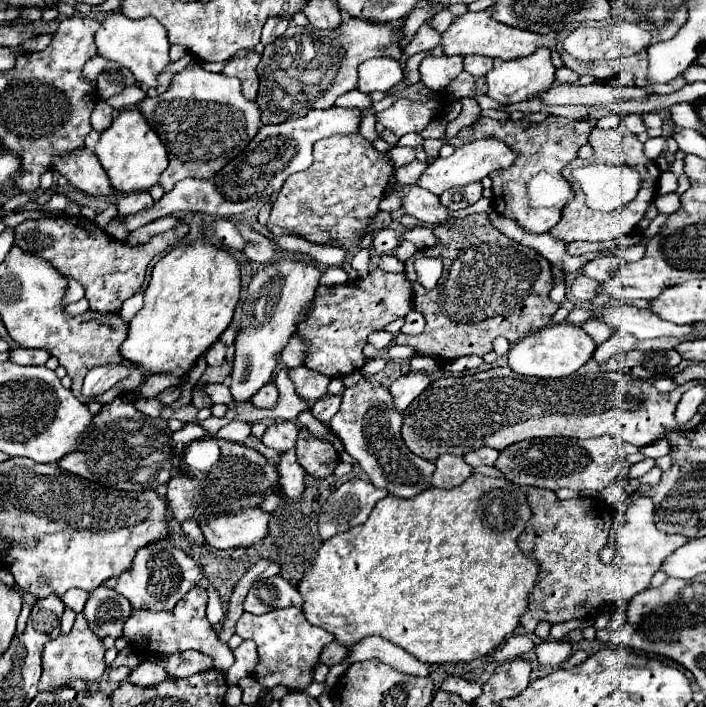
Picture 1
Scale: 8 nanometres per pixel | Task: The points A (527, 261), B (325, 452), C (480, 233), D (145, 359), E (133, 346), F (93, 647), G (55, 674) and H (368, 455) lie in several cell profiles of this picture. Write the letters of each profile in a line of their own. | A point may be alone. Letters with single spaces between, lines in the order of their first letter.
A C
B
D E
F G
H

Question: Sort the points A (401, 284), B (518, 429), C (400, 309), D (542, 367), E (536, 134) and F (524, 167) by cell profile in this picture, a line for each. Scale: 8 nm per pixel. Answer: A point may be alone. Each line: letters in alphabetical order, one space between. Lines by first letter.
A C
B
D
E F

